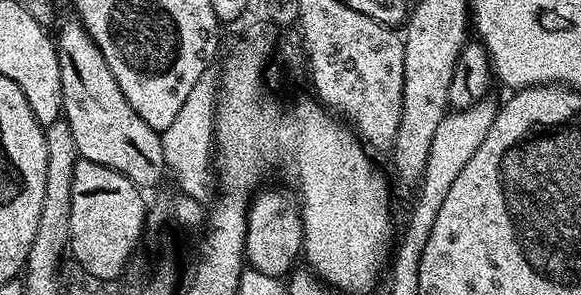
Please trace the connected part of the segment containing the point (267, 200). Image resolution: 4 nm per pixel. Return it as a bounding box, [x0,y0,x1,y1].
[245,189,305,279]

